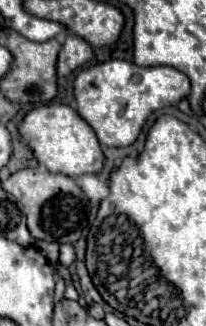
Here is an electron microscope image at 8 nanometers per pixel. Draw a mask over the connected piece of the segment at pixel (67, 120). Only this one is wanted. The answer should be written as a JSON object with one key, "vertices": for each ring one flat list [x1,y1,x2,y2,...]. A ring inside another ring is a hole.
{"vertices":[[44,104,26,112,18,124,18,130,22,142,30,146,34,158,50,172,62,172,76,178,102,168,104,156,94,130,76,114,74,108,66,104]]}

